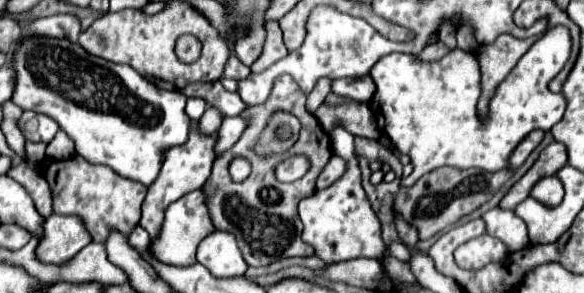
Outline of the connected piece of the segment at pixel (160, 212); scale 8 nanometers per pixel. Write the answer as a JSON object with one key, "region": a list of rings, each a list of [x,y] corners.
{"region":[[[192,123],[188,141],[184,145],[172,147],[168,149],[168,153],[164,153],[164,165],[160,171],[160,177],[148,187],[148,195],[142,203],[142,219],[140,225],[150,233],[150,237],[156,237],[162,221],[164,221],[164,211],[170,203],[174,203],[176,199],[180,199],[182,195],[200,189],[212,171],[212,163],[214,163],[214,147],[218,141],[218,131],[214,131],[212,135],[206,135],[200,131],[198,123]]]}

